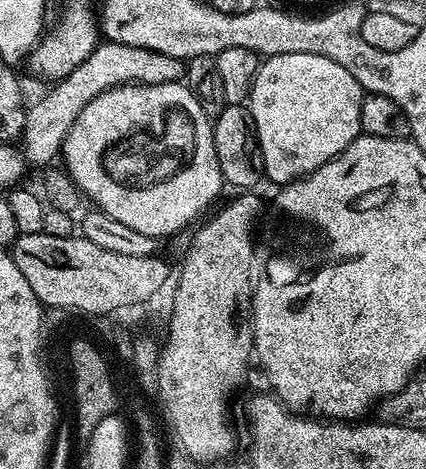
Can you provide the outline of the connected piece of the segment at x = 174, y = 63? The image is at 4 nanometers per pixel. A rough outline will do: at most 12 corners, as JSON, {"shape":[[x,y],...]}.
{"shape":[[108,41],[25,112],[25,155],[49,165],[75,117],[127,83],[184,80],[167,53]]}

